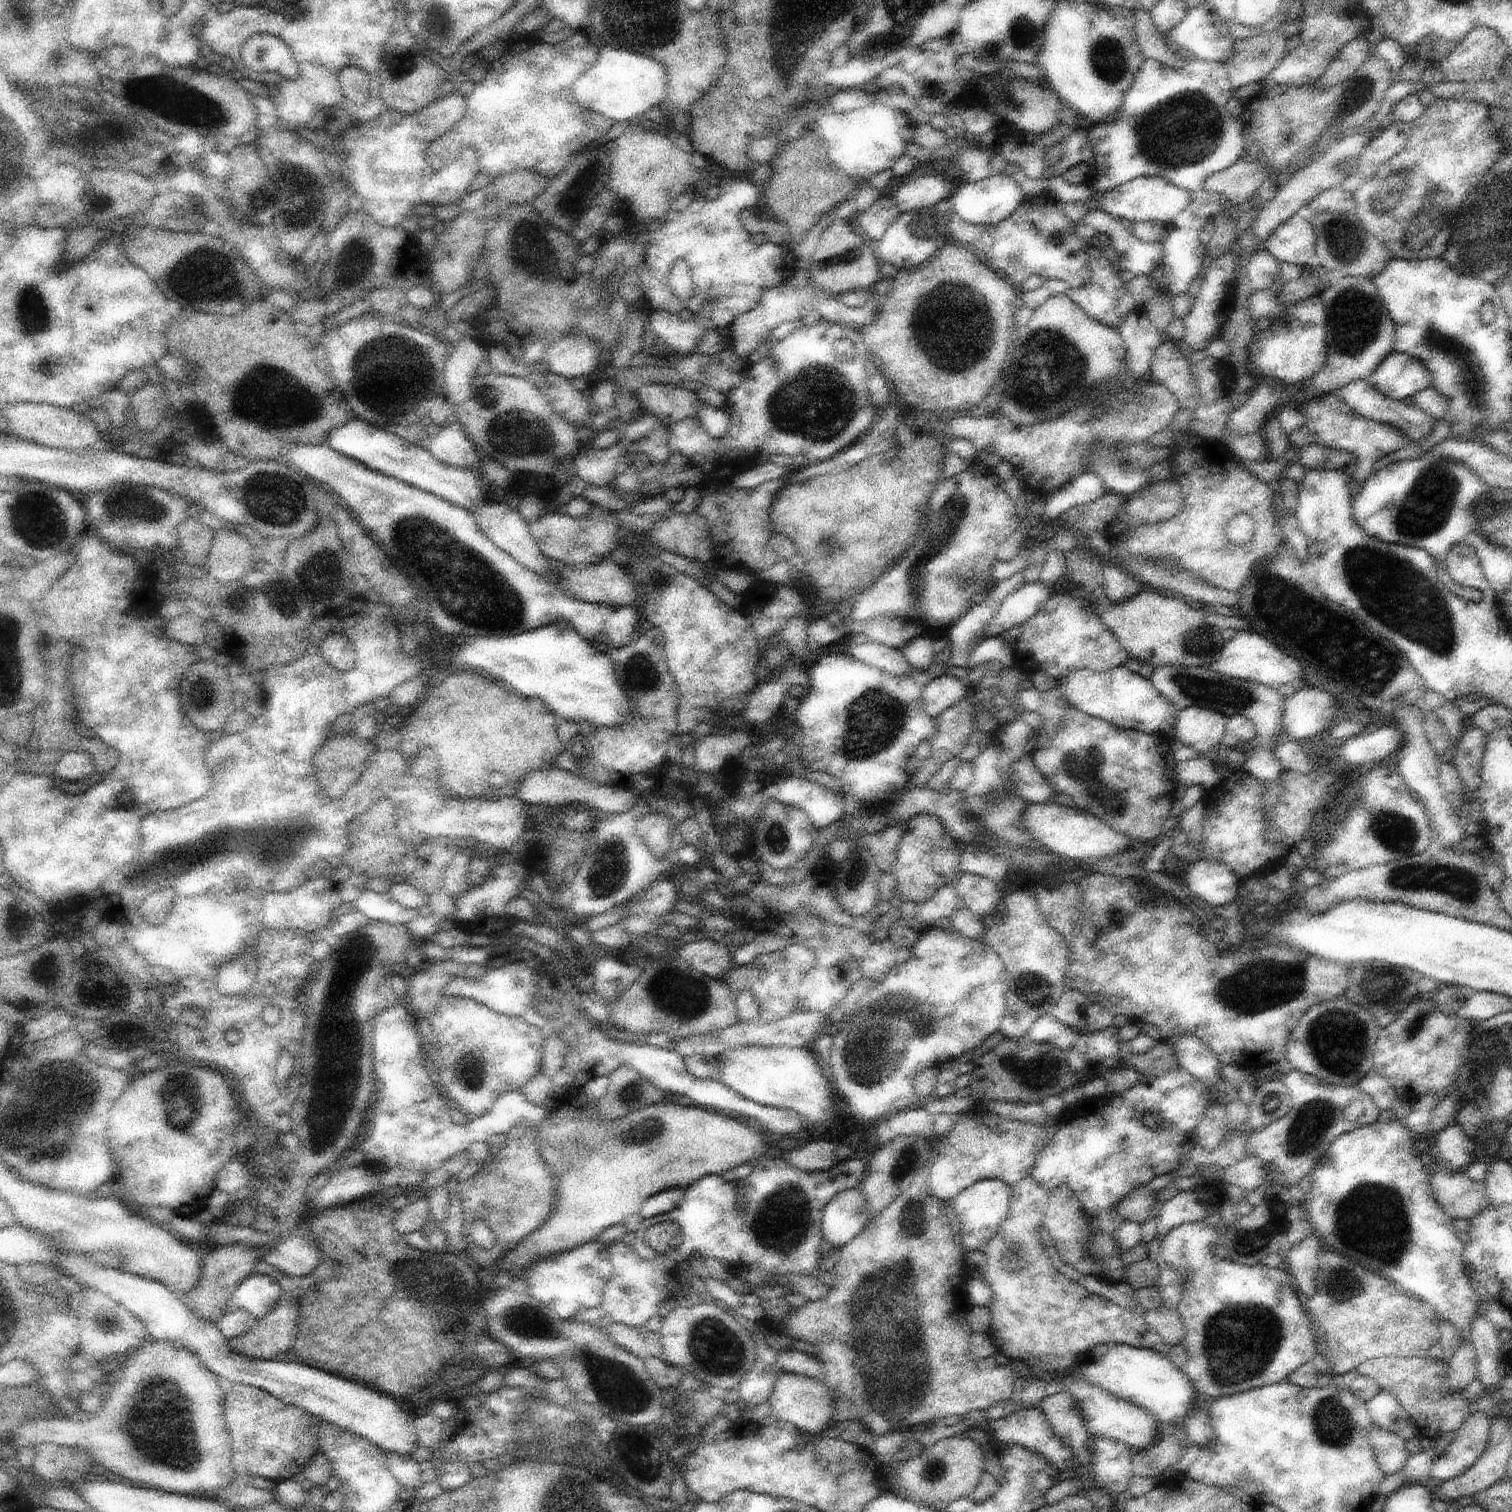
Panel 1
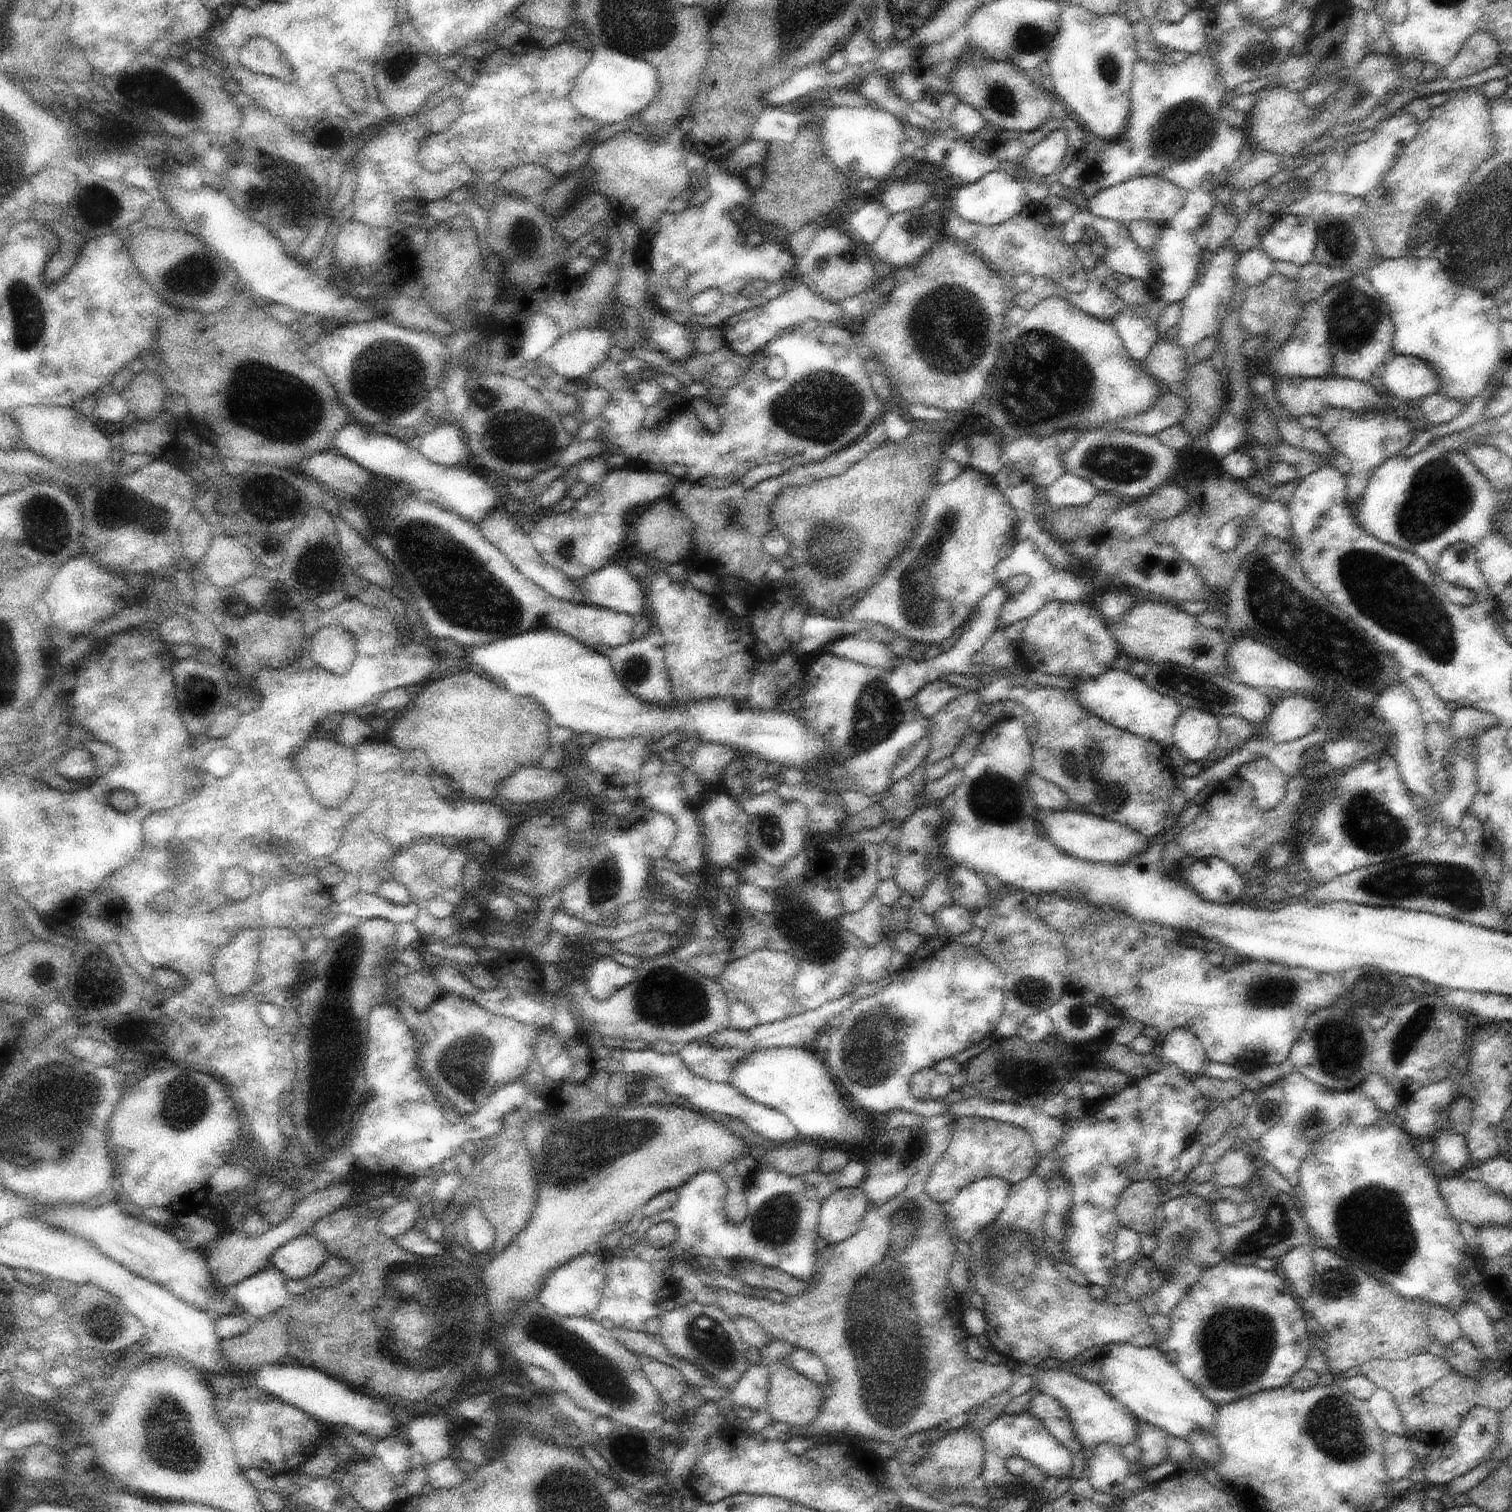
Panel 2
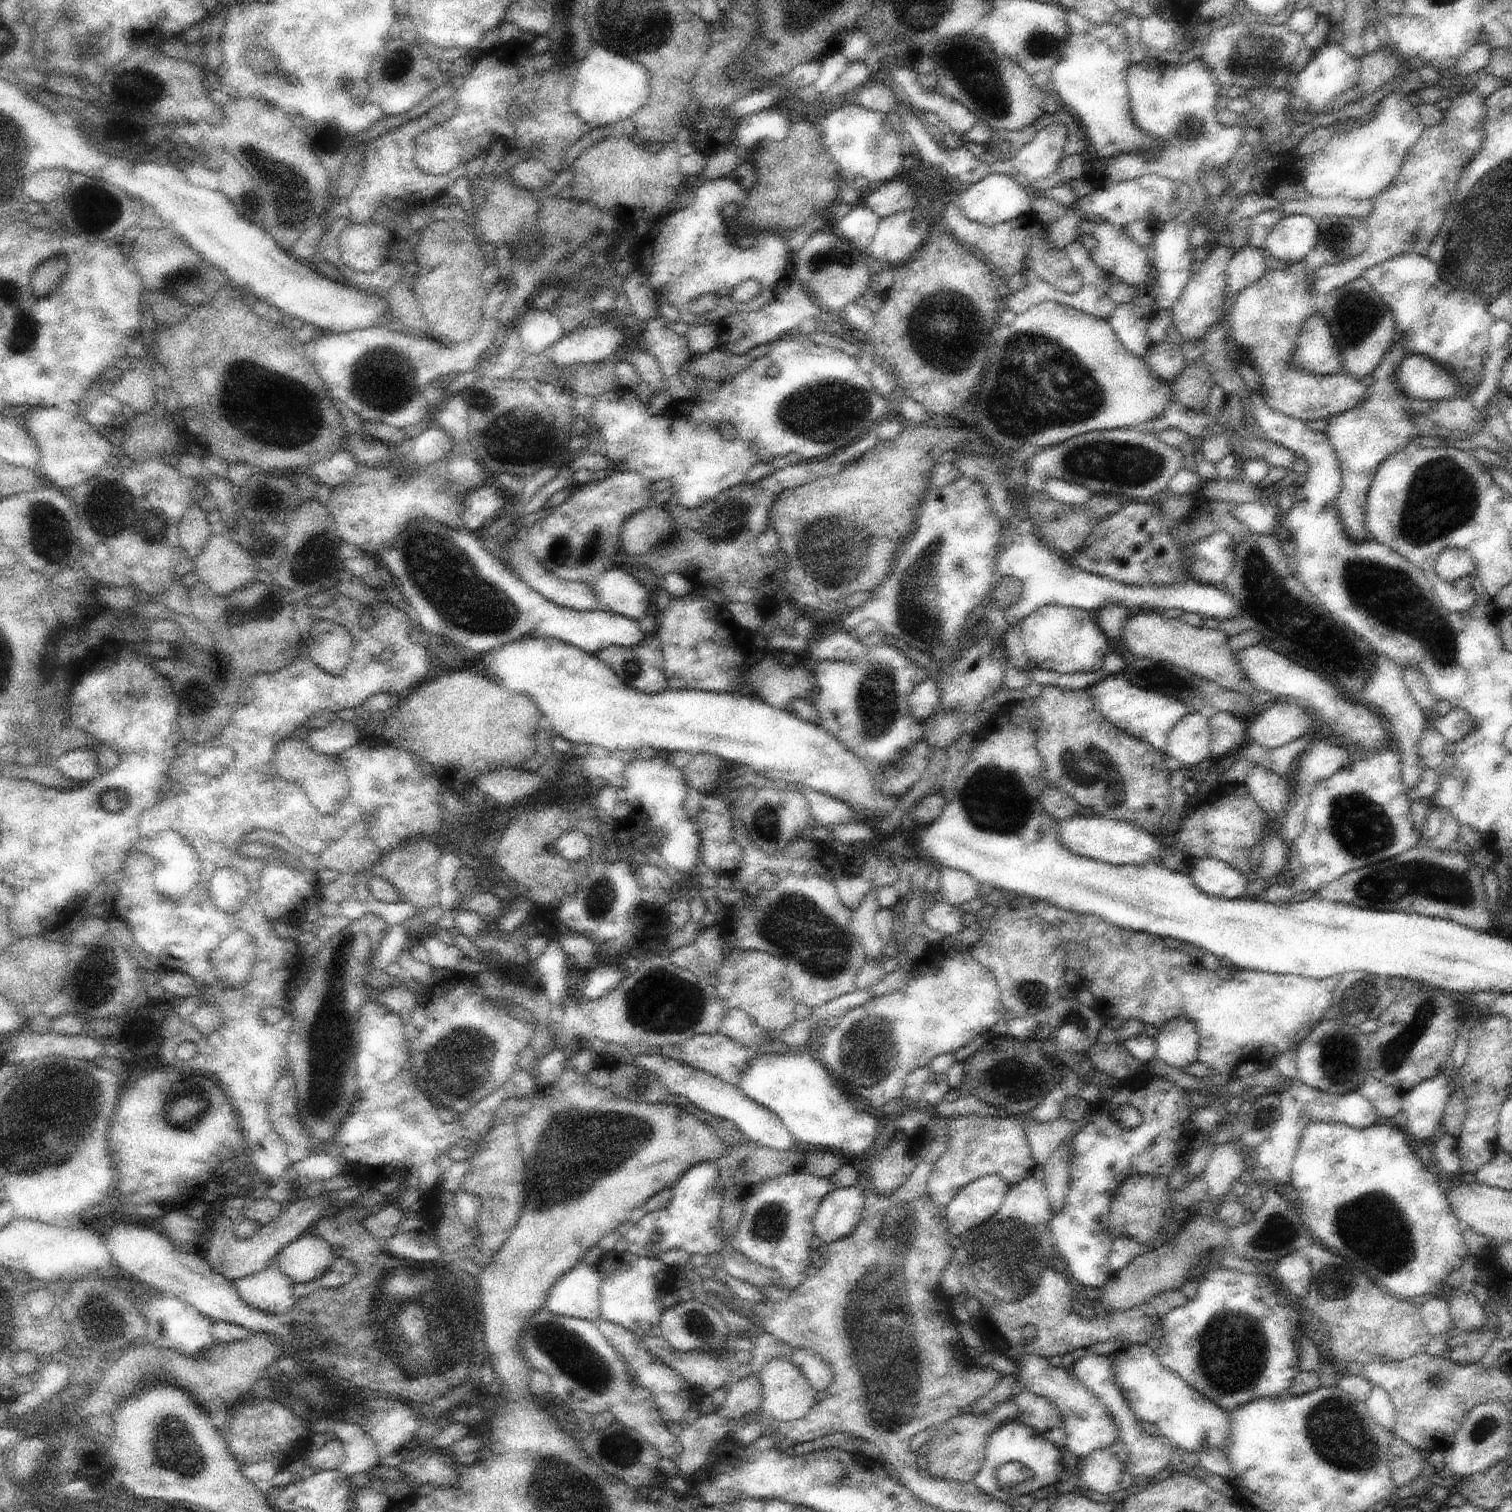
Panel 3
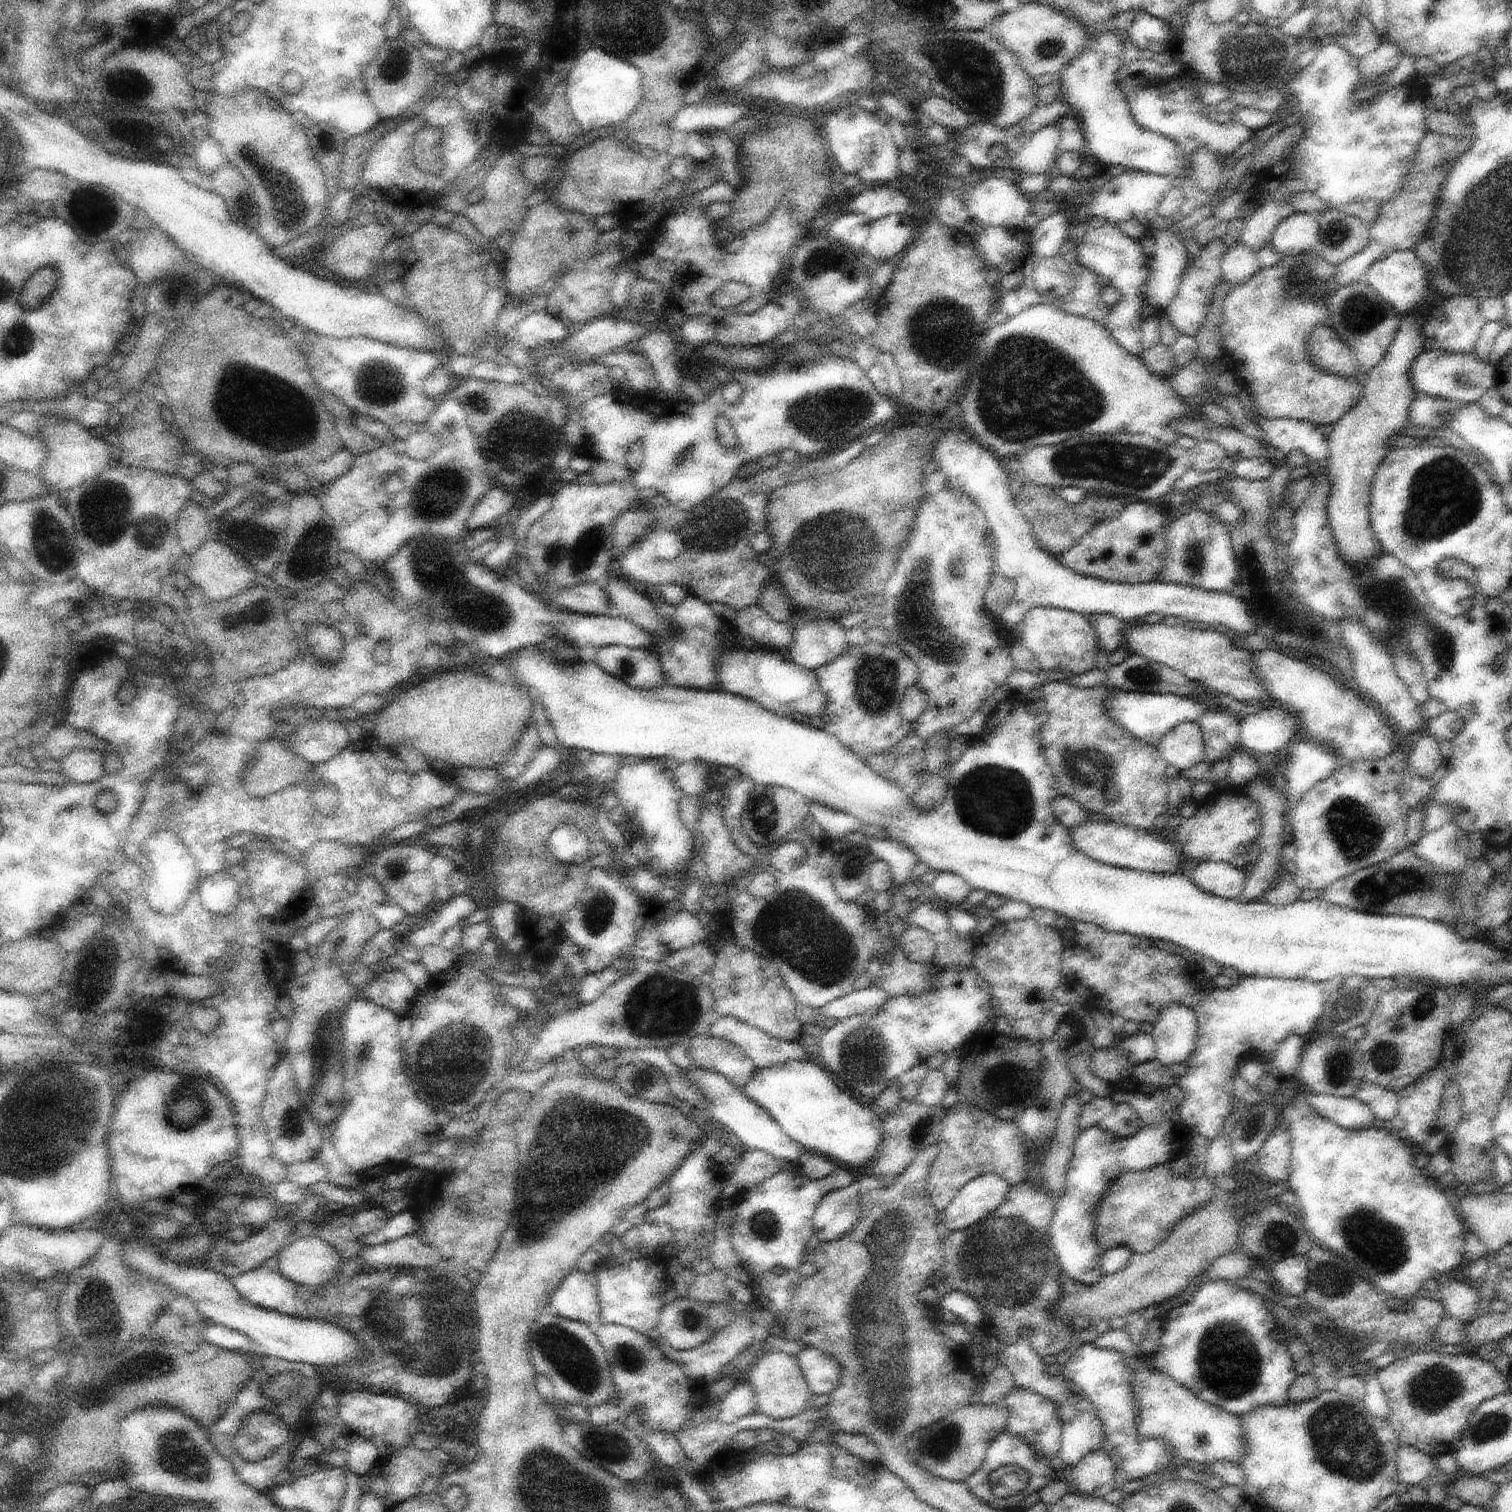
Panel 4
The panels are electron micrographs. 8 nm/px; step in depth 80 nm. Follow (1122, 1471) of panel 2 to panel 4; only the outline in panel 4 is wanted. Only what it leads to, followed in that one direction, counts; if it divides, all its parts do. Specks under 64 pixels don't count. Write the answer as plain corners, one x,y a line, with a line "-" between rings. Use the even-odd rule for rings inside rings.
1106,1447
1091,1452
1071,1469
1068,1475
1073,1489
1101,1498
1117,1490
1119,1462
1108,1453

